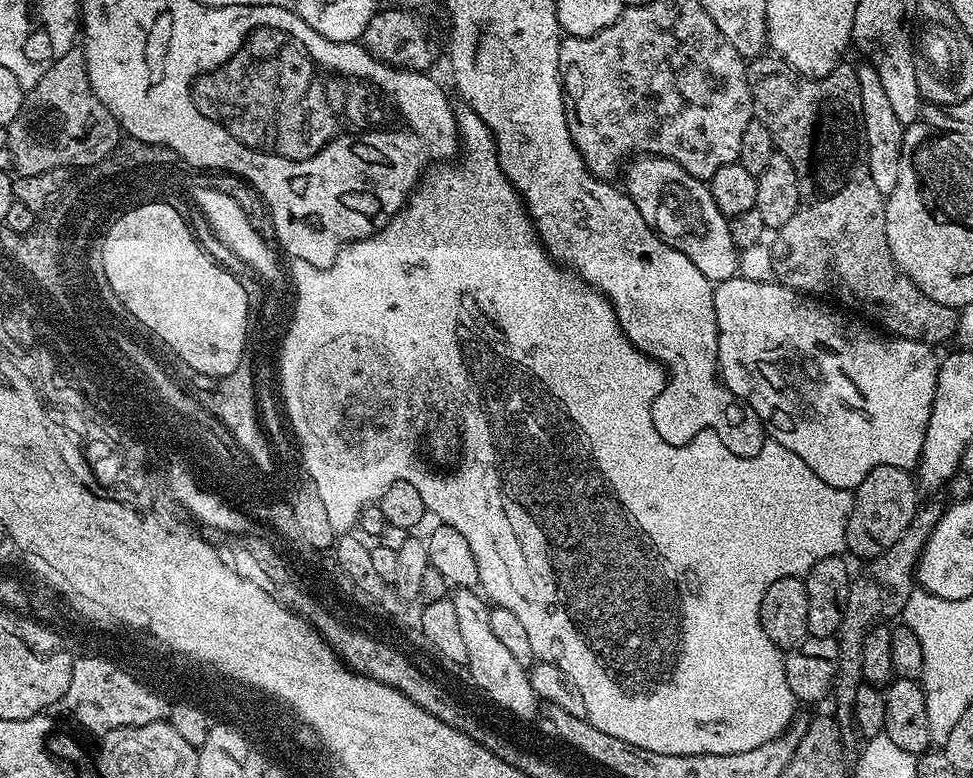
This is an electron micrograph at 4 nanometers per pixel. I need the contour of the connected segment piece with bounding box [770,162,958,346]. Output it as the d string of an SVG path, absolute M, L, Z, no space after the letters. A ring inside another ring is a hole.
M857 162L854 170L846 170L841 176L844 184L840 184L842 180L832 180L840 192L828 196L828 200L820 200L820 204L812 204L812 208L804 208L804 212L795 212L790 222L775 233L776 241L772 240L770 247L774 267L780 272L776 280L779 283L787 281L791 286L796 284L799 288L827 286L837 289L843 297L853 299L865 317L873 316L881 329L897 337L919 338L929 346L950 339L956 332L957 309L934 302L929 296L921 296L916 283L892 261L890 246L886 242L886 198L878 186L874 186L867 163Z

